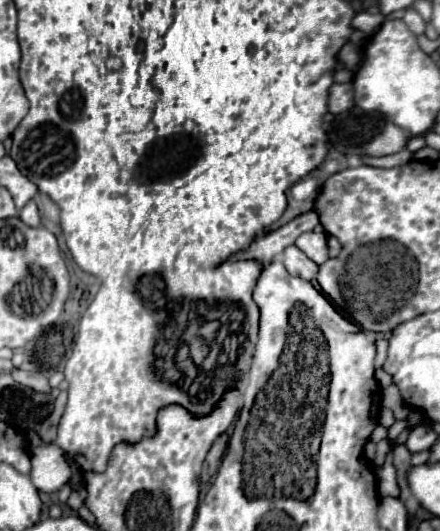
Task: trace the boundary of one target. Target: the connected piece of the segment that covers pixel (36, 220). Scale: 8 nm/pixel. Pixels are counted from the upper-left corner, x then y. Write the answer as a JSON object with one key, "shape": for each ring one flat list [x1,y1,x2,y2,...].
{"shape":[[34,201,26,203,26,207,22,207,20,219,22,219,26,225,30,225,30,227,38,227,38,225,40,225,40,213,38,213,38,207,36,207]]}

